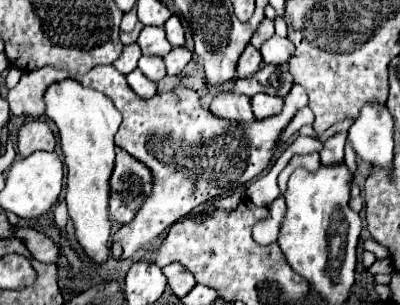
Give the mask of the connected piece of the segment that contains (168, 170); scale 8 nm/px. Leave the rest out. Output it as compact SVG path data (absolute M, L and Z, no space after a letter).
M112 65L94 67L80 79L80 83L112 99L124 117L116 133L116 145L126 149L132 157L146 161L156 177L152 197L144 201L130 223L122 225L116 235L112 235L114 259L132 257L140 247L154 241L164 229L184 219L194 207L232 191L262 173L272 159L272 149L282 129L290 123L298 109L308 105L304 87L294 83L284 99L284 109L280 115L254 121L252 125L232 125L232 121L212 117L212 113L200 105L200 99L192 89L178 87L172 93L140 99L126 83L126 77Z

